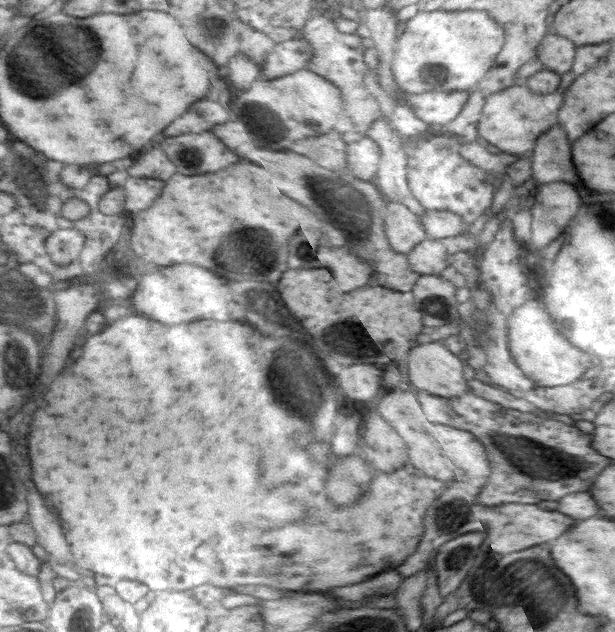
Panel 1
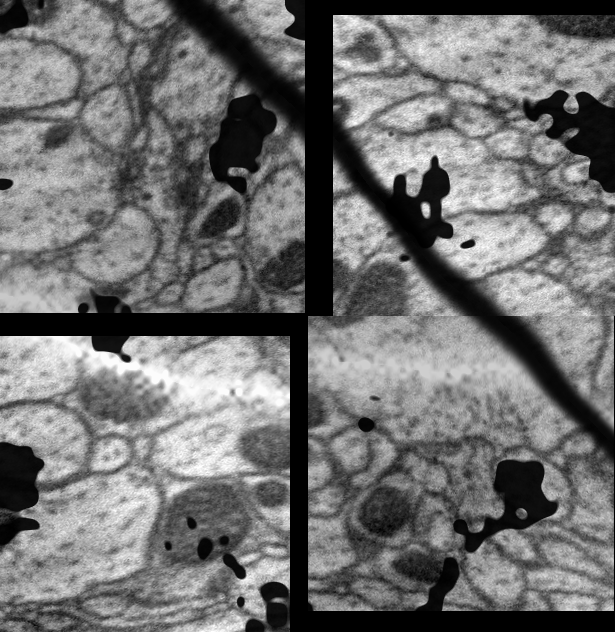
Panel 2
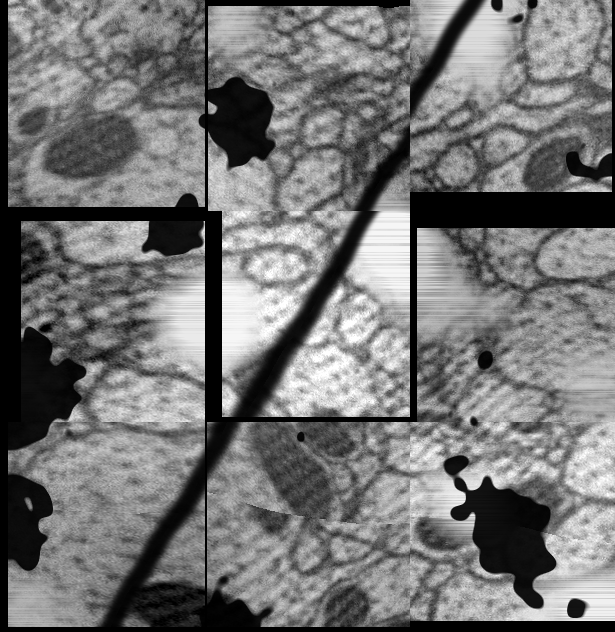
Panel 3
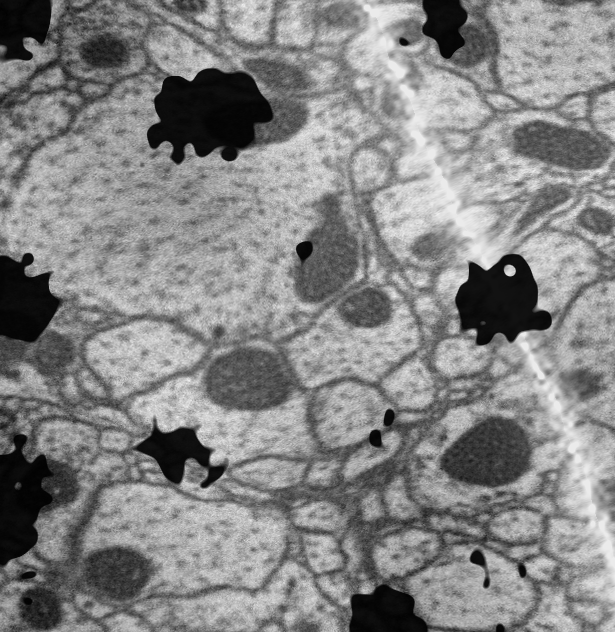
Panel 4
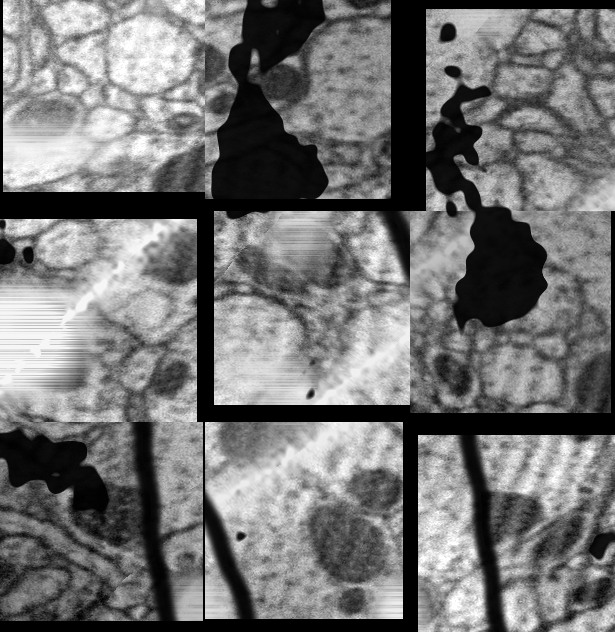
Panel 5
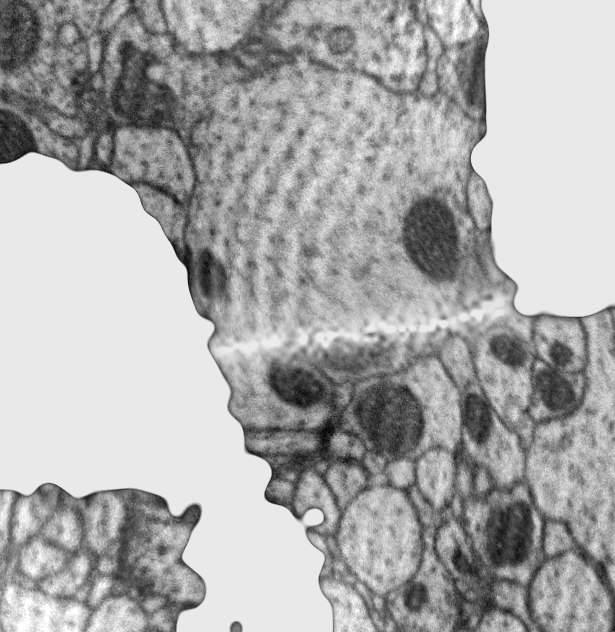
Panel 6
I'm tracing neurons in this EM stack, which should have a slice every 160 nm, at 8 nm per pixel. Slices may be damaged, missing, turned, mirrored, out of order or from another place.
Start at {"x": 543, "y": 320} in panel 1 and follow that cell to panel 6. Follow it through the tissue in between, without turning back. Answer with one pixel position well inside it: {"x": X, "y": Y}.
{"x": 379, "y": 539}

